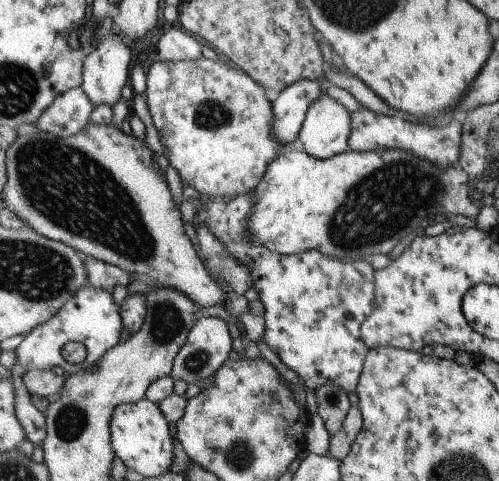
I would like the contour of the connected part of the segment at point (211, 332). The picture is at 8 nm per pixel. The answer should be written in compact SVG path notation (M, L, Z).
M203 316L199 319L199 323L192 328L186 345L176 357L170 377L173 381L183 379L188 384L199 384L198 379L214 377L215 373L219 371L223 363L229 358L230 349L232 349L232 339L230 339L230 331L228 331L226 321L218 317Z

